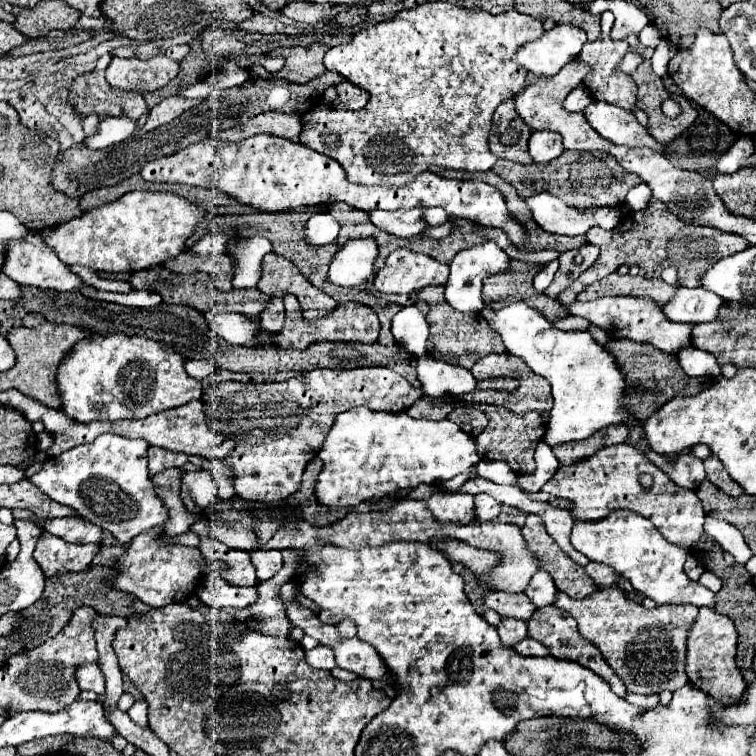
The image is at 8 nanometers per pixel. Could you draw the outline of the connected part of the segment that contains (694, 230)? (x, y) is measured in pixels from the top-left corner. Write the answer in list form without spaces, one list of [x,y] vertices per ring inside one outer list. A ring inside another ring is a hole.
[[[652,199],[650,209],[644,209],[642,213],[630,213],[628,219],[624,219],[616,229],[607,230],[593,227],[586,233],[586,241],[600,247],[598,259],[592,267],[589,267],[566,289],[560,293],[558,301],[562,305],[574,303],[578,293],[586,289],[590,283],[596,283],[610,273],[614,273],[620,265],[638,265],[646,271],[656,267],[676,267],[678,281],[682,287],[700,287],[700,277],[720,259],[730,257],[734,251],[744,251],[750,243],[736,233],[724,233],[712,227],[696,227],[680,221],[676,215],[672,215],[662,201]]]

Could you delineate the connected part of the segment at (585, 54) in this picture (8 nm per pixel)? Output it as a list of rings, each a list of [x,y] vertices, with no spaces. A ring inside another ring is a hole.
[[[604,33],[602,39],[594,41],[594,43],[586,43],[582,49],[582,55],[578,55],[578,61],[582,61],[584,65],[590,67],[588,75],[584,77],[584,85],[590,89],[590,95],[594,99],[612,103],[612,105],[620,105],[624,109],[632,111],[637,118],[638,122],[647,129],[648,116],[644,111],[636,107],[636,83],[630,75],[618,71],[618,63],[622,61],[622,57],[630,51],[630,45],[626,41],[612,41],[608,33]]]

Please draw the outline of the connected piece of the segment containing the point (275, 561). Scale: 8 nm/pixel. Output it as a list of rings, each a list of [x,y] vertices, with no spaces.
[[[264,549],[252,551],[250,559],[256,567],[256,575],[258,575],[260,581],[268,581],[270,577],[274,577],[282,569],[282,553],[276,551],[276,549],[272,549],[272,551],[264,551]]]

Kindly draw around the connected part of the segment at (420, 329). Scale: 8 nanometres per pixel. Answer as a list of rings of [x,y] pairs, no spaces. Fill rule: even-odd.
[[[414,305],[400,307],[400,311],[394,315],[392,335],[408,353],[412,353],[412,355],[426,353],[428,323]]]

